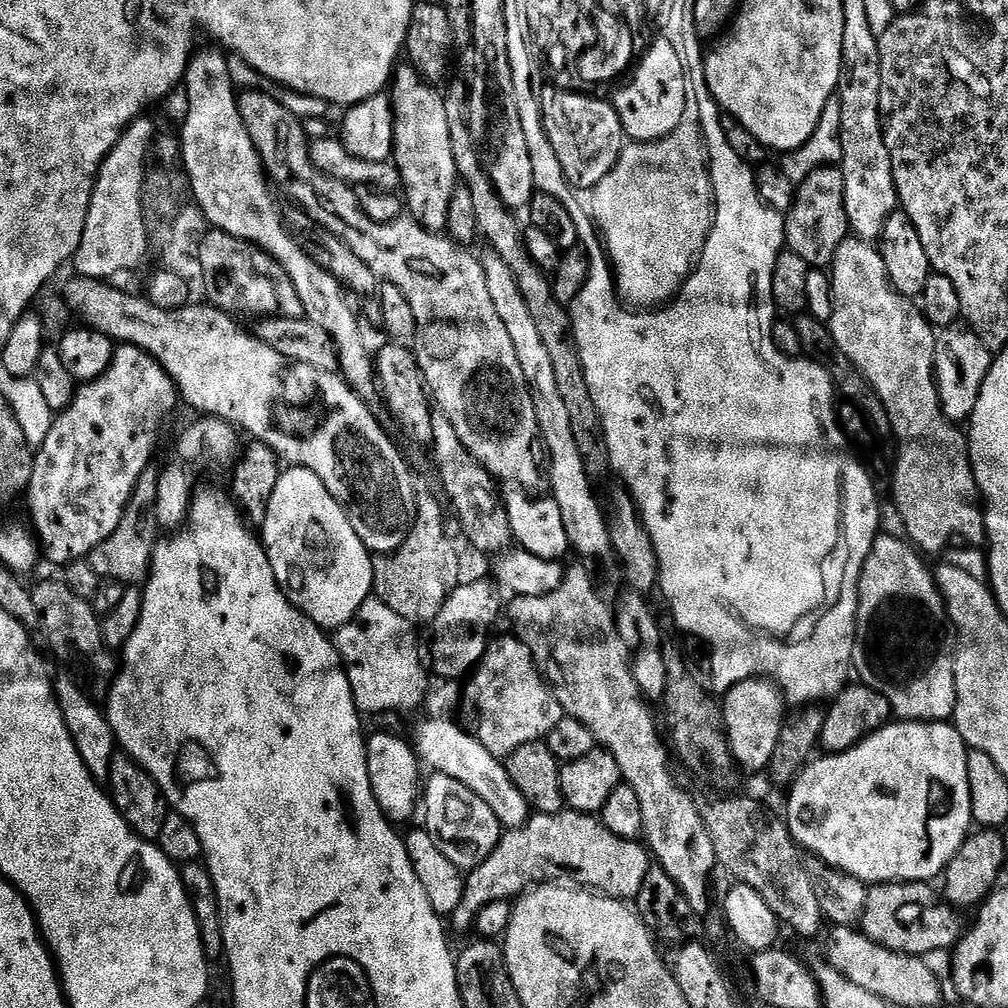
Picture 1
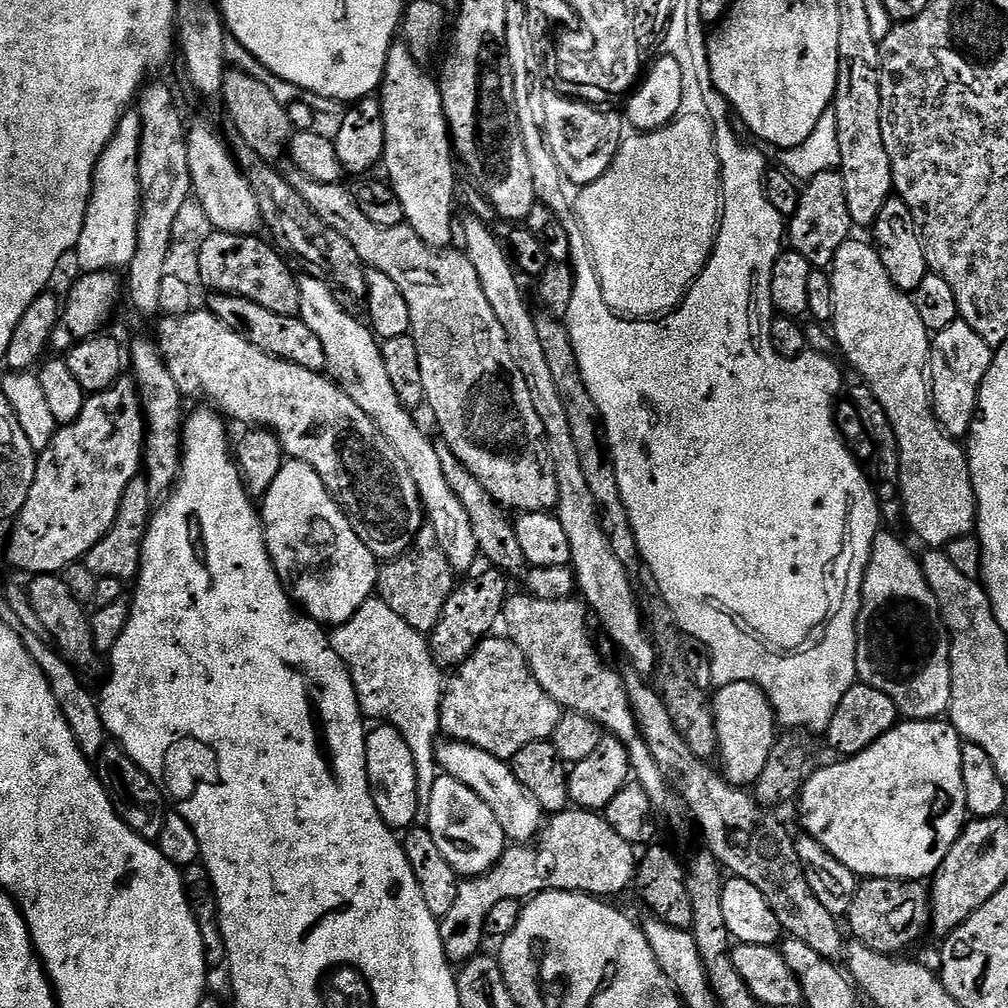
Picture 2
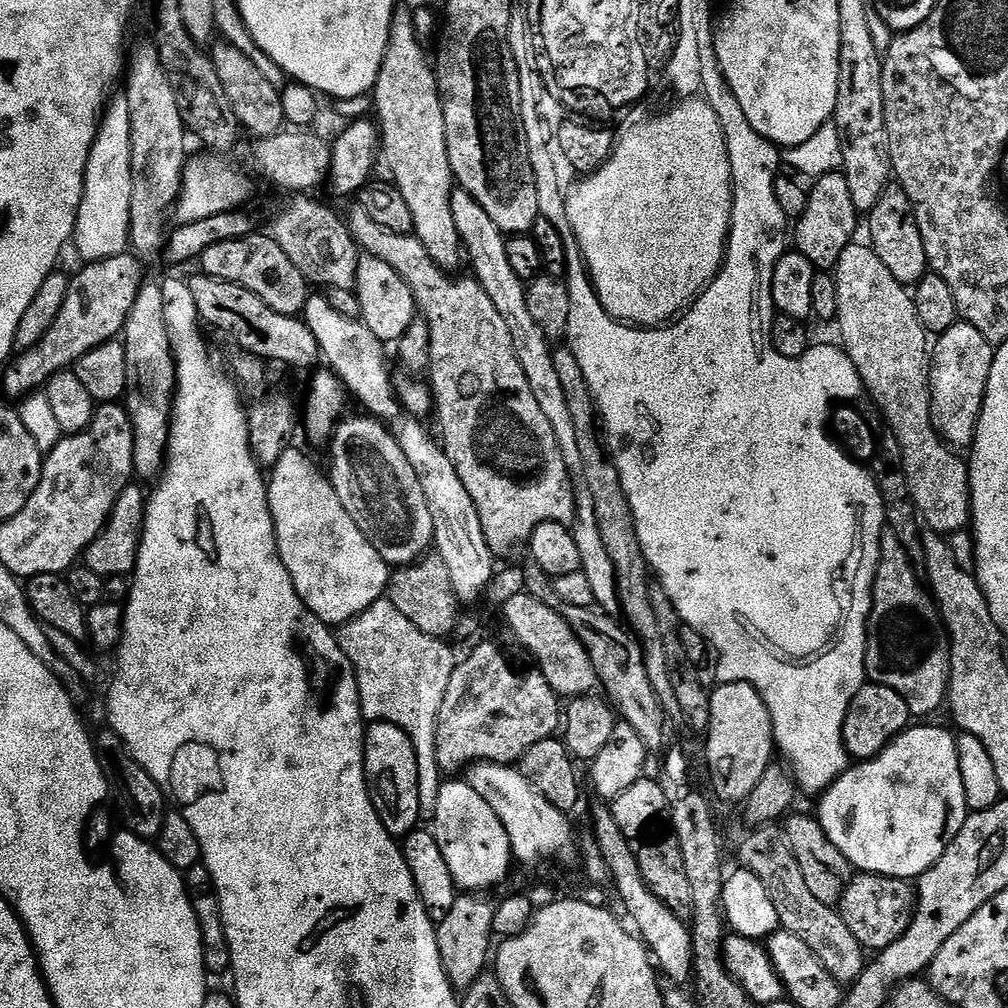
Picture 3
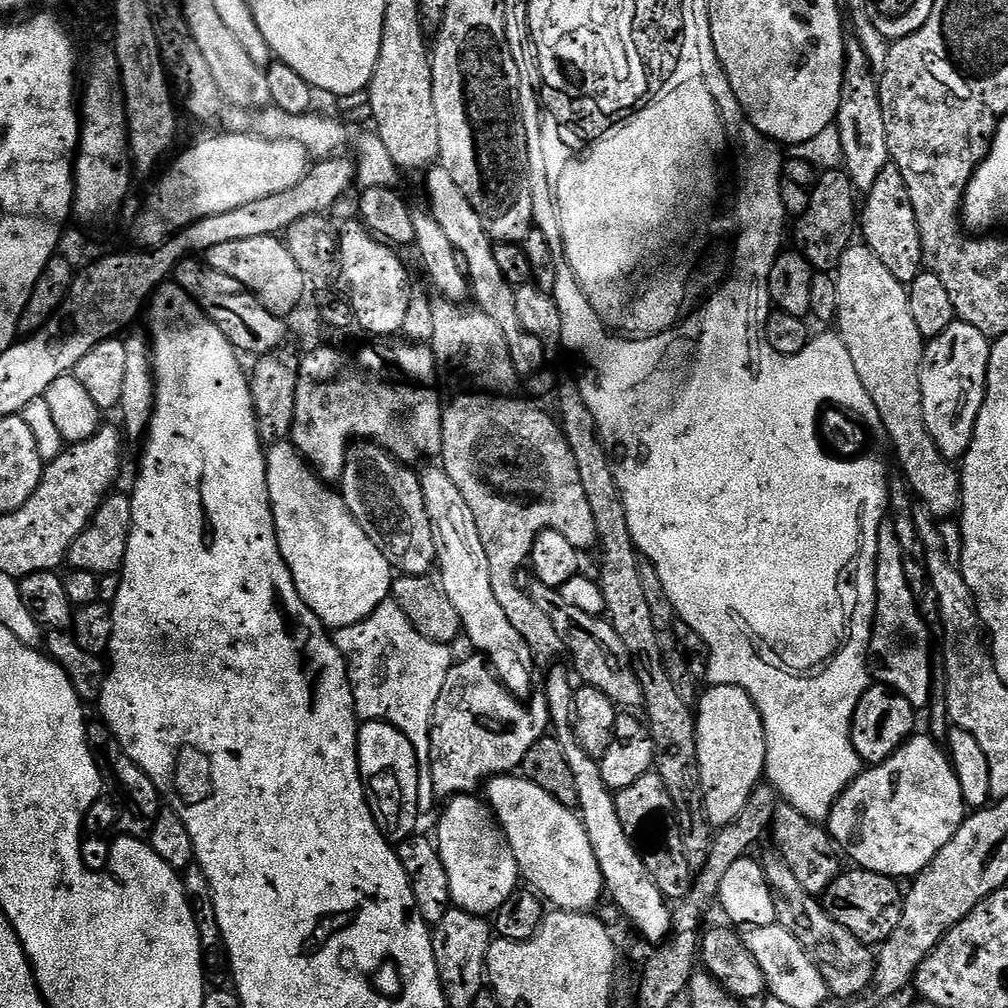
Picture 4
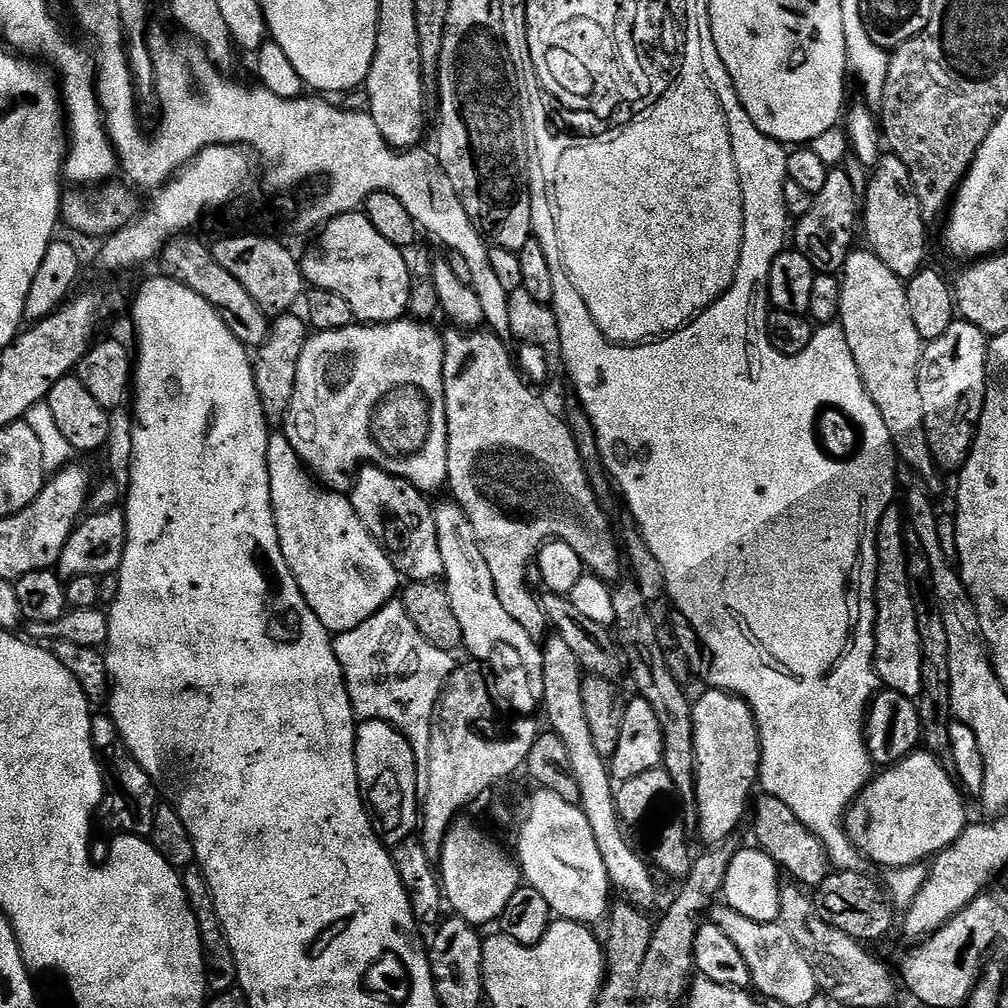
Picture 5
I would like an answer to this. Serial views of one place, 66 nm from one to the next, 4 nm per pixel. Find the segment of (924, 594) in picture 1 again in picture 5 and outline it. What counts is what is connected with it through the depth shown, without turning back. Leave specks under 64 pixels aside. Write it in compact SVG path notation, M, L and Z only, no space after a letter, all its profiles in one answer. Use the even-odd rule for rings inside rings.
M899 507L887 508L876 531L876 674L885 689L903 696L919 697L922 686L922 638L918 638L918 618L914 618L914 598L908 581L906 516Z

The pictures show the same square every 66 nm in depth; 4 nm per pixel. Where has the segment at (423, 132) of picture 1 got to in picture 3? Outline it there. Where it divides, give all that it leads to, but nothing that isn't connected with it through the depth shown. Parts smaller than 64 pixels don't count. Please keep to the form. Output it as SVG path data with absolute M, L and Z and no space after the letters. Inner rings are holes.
M397 7L390 22L390 38L386 46L386 54L382 58L380 73L374 89L374 116L380 129L380 147L382 160L388 163L391 183L406 198L406 206L410 206L410 215L414 218L413 233L420 239L426 254L445 272L452 274L462 260L460 235L454 226L454 216L450 195L454 190L454 177L448 147L446 146L446 118L442 114L440 91L436 81L436 73L430 63L430 56L424 53L424 45L415 32L413 9Z

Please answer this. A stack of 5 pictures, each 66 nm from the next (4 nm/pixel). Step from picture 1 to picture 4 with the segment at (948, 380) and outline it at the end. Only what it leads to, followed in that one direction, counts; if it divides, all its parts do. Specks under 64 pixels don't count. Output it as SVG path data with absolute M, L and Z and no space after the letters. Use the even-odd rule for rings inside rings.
M951 324L938 338L927 341L924 360L920 363L922 414L934 446L949 462L963 461L982 410L984 392L988 389L988 353L990 340L974 326Z

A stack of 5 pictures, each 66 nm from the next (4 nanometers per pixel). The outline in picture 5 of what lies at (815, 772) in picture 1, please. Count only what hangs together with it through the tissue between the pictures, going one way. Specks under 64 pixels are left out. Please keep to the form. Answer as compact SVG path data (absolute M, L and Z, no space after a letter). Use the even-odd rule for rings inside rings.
M917 750L905 760L885 767L881 772L884 773L881 776L879 773L852 801L846 816L848 837L867 859L869 856L874 863L881 864L884 870L910 868L924 862L920 860L927 861L943 852L964 833L970 820L967 810L964 809L965 797L953 773L947 772L931 752Z

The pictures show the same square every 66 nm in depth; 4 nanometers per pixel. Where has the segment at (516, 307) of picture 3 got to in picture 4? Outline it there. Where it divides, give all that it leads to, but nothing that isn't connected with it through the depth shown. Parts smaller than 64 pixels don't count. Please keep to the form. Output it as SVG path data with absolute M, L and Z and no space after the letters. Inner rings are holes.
M433 166L427 169L428 176L428 201L427 207L430 209L433 218L446 230L446 238L460 254L460 259L466 265L466 271L470 277L470 292L474 297L475 307L481 308L494 322L501 328L503 336L506 337L506 346L510 350L510 358L516 367L516 374L521 381L526 382L536 392L544 392L551 386L552 380L544 373L544 359L546 353L542 342L534 338L522 326L522 321L518 318L518 309L514 307L516 289L502 278L500 268L494 258L494 243L486 234L486 226L482 226L482 218L478 218L478 210L470 206L470 201L466 199L466 194L458 190L458 182L450 178L450 174L444 168Z

